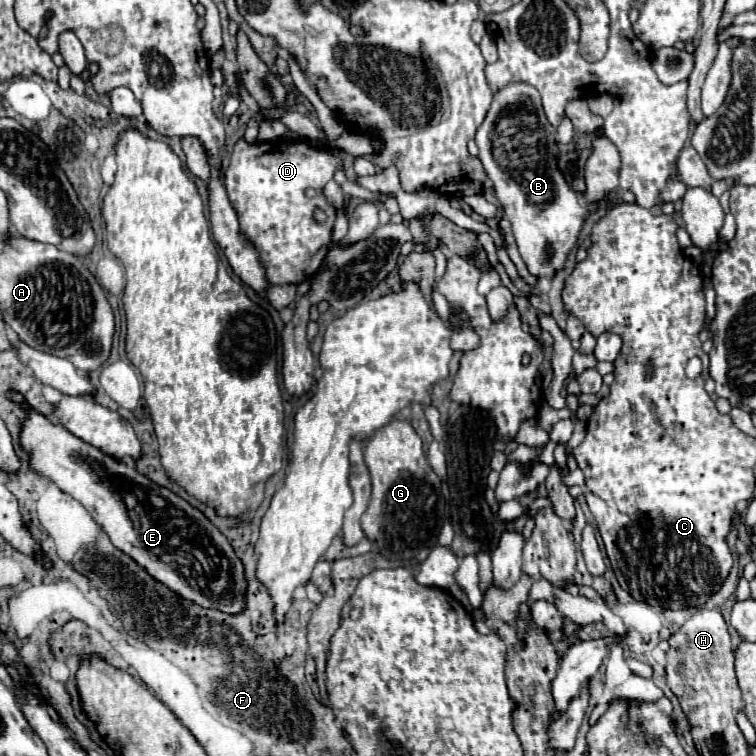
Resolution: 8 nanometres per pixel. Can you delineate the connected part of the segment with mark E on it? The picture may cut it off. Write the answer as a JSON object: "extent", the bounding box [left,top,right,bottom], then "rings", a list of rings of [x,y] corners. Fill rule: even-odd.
{"extent":[6,390,246,614],"rings":[[[8,390],[6,396],[10,402],[24,408],[28,414],[22,420],[20,446],[28,454],[30,468],[36,474],[54,482],[60,490],[64,490],[72,498],[76,498],[88,510],[88,514],[98,522],[98,526],[108,534],[108,538],[112,540],[114,546],[120,546],[120,550],[124,550],[130,558],[134,558],[140,566],[144,566],[152,574],[152,578],[156,578],[158,582],[164,582],[172,592],[180,594],[182,598],[188,598],[188,600],[196,602],[198,606],[224,610],[228,614],[238,614],[242,610],[242,606],[244,606],[242,598],[244,598],[244,590],[246,590],[244,566],[242,566],[240,558],[234,554],[228,540],[212,526],[212,522],[200,510],[190,506],[184,498],[176,496],[168,488],[162,488],[156,482],[152,482],[150,478],[146,478],[144,474],[140,474],[132,464],[116,460],[116,458],[100,452],[98,448],[94,448],[88,442],[70,434],[64,426],[54,424],[50,418],[42,416],[34,408],[30,408],[26,404],[26,398],[20,392]]]}

